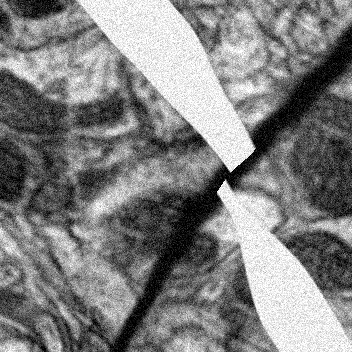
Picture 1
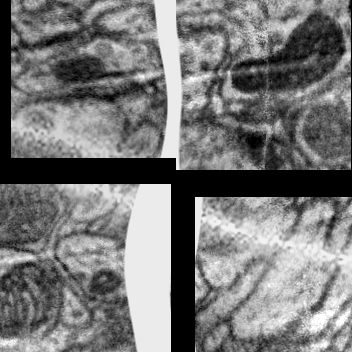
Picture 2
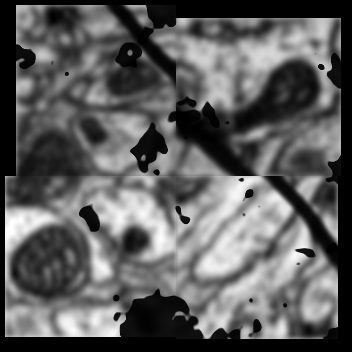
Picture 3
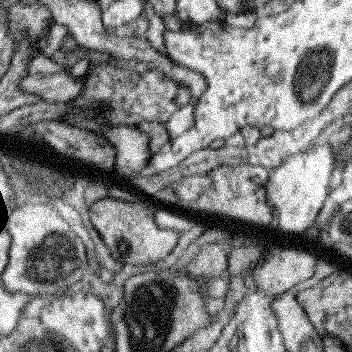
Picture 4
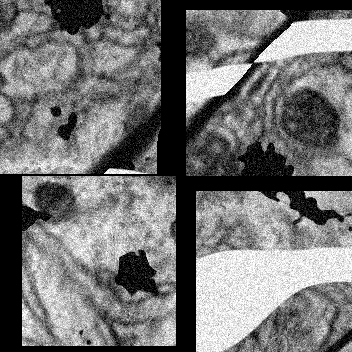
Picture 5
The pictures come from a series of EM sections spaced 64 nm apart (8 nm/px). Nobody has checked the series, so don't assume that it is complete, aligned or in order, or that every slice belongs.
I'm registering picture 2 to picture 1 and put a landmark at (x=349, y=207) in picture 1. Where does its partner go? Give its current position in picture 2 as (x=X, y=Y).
(x=3, y=241)

